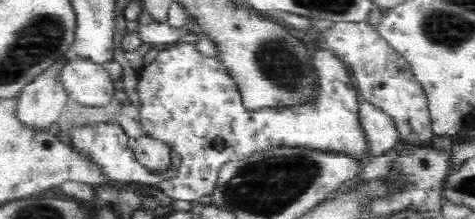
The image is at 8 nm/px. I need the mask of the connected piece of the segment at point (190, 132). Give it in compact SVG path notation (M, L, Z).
M174 43L161 47L153 54L138 71L136 90L141 102L140 119L149 136L171 148L178 167L175 178L169 174L151 176L150 172L144 170L136 162L130 138L113 121L97 128L87 126L71 130L71 145L91 153L93 159L105 169L105 175L113 180L152 189L159 187L171 200L190 203L213 192L218 170L223 163L271 148L304 148L322 154L338 154L354 160L363 168L376 156L371 149L371 139L361 124L359 98L351 83L349 70L330 51L313 50L313 53L313 64L321 79L319 100L299 110L283 112L245 110L222 66L214 58L199 54L193 44Z

